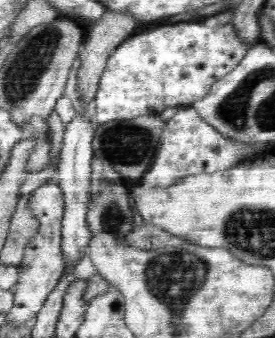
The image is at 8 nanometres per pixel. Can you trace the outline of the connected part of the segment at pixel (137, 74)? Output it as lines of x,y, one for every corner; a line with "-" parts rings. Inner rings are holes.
197,21
177,22
123,41
113,50
101,76
96,96
99,124
160,114
168,107
193,104
209,93
211,86
225,77
249,49
232,23
207,27

